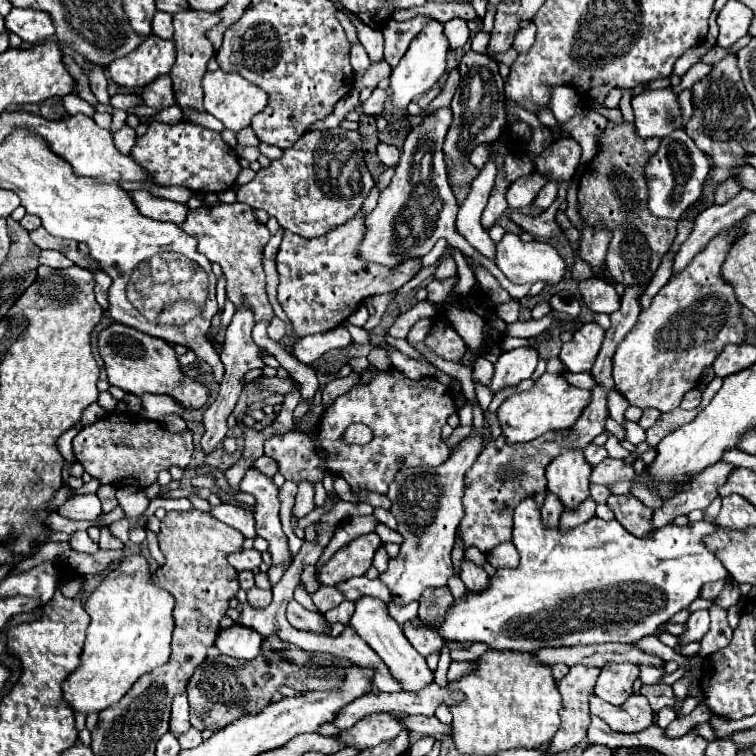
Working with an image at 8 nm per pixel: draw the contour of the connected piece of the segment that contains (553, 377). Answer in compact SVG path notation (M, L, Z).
M555 356L547 362L547 372L535 382L535 386L527 392L509 396L497 410L497 418L503 428L503 436L509 442L529 442L549 430L563 430L571 428L575 420L581 416L581 412L591 402L591 390L575 388L573 384L567 384L567 368L563 368L563 362Z

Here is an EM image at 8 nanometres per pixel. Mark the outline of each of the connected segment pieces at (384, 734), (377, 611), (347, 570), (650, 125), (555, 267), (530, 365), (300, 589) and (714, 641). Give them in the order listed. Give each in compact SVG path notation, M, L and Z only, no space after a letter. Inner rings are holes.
M379 712L379 714L363 716L363 720L359 720L359 724L355 724L349 730L341 730L335 738L339 742L343 740L345 746L365 750L365 748L371 748L375 744L395 738L401 730L403 730L403 726L399 724L399 720L395 716Z
M361 596L355 602L355 612L351 616L349 626L353 626L355 632L379 654L379 658L387 664L391 674L403 682L403 690L417 690L433 682L433 672L429 670L425 656L415 652L415 648L411 648L411 644L405 640L401 626L387 612L387 602L373 596Z
M375 532L351 540L349 544L339 548L325 566L317 568L319 582L325 586L335 586L353 576L363 576L373 564L373 556L379 546L381 538Z
M671 88L643 90L633 98L635 128L643 138L665 138L677 128L681 128L681 106L679 98Z
M507 232L497 244L495 264L515 284L537 280L555 284L565 274L565 262L549 242L523 242L513 232Z
M515 348L509 352L503 352L495 364L495 374L487 388L495 394L501 388L515 386L525 378L531 378L531 374L537 368L537 348Z
M300 582L294 592L294 599L303 605L308 610L319 612L316 606L313 604L310 595L306 592L302 582Z
M711 606L709 608L709 614L711 614L711 626L709 626L709 632L703 636L703 640L699 642L701 648L699 648L699 656L709 656L709 654L715 654L717 650L725 648L729 642L731 642L731 636L733 636L733 630L731 626L727 624L727 612L723 608L717 608L717 606Z

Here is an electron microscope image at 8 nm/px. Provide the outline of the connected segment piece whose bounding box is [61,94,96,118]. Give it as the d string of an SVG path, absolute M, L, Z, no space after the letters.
M73 94L64 96L61 102L69 115L82 113L92 118L94 116L93 111L94 114L96 112L95 108L93 110L93 107L89 103Z

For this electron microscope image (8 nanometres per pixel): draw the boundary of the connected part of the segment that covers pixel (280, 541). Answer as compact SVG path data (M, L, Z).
M251 466L241 480L241 492L255 496L255 530L257 536L269 542L273 564L289 562L291 554L287 548L287 536L283 534L279 522L279 488L275 486L273 478Z

